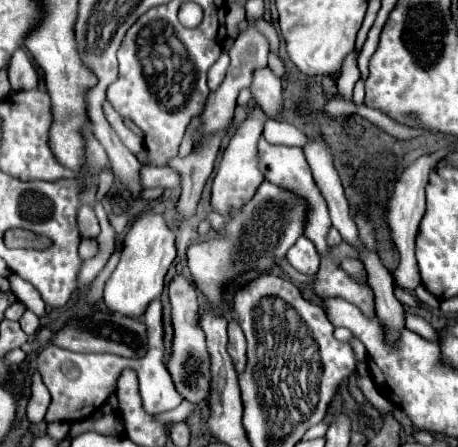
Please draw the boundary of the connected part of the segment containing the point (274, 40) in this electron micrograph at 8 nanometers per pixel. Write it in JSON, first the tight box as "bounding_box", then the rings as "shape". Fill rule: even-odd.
{"bounding_box":[257,17,280,54],"shape":[[[262,17],[257,21],[257,27],[269,40],[270,50],[275,54],[278,54],[280,38],[278,32],[273,27],[273,25],[266,22]]]}

